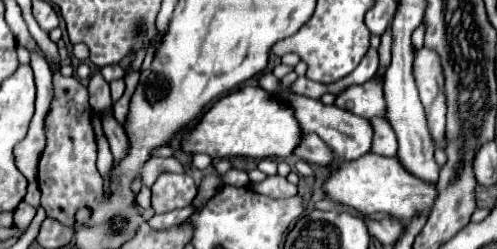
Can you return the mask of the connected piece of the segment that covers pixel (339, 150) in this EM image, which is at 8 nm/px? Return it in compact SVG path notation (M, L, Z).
M280 92L276 96L290 104L290 108L296 112L296 118L300 120L302 130L304 132L316 132L334 150L334 154L340 160L356 160L356 158L360 158L360 156L364 156L372 150L374 128L372 128L370 120L360 118L360 116L346 112L342 108L336 108L336 106L326 106L320 100L312 100L312 98L306 98L306 96L294 96L294 94L288 94L288 92Z

